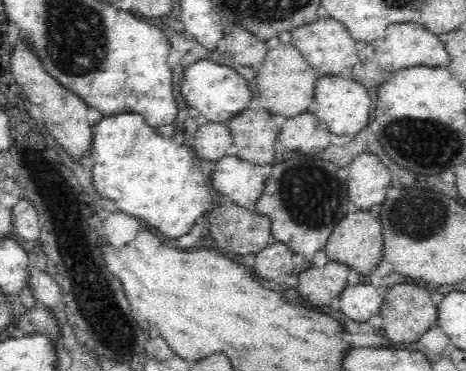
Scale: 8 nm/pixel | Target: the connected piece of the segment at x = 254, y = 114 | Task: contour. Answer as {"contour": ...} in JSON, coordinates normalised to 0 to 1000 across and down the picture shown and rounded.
{"contour":[[[526,294],[487,329],[500,388],[513,426],[530,437],[552,437],[552,447],[586,442],[594,412],[586,394],[597,372],[597,350],[573,294]]]}

